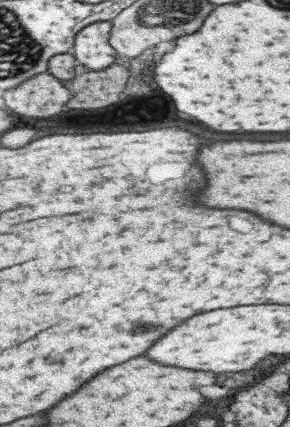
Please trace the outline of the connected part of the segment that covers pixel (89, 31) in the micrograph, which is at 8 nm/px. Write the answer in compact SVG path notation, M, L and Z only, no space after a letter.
M110 21L95 22L83 26L76 34L71 54L78 61L78 65L88 70L103 70L113 61L116 51L108 44Z

